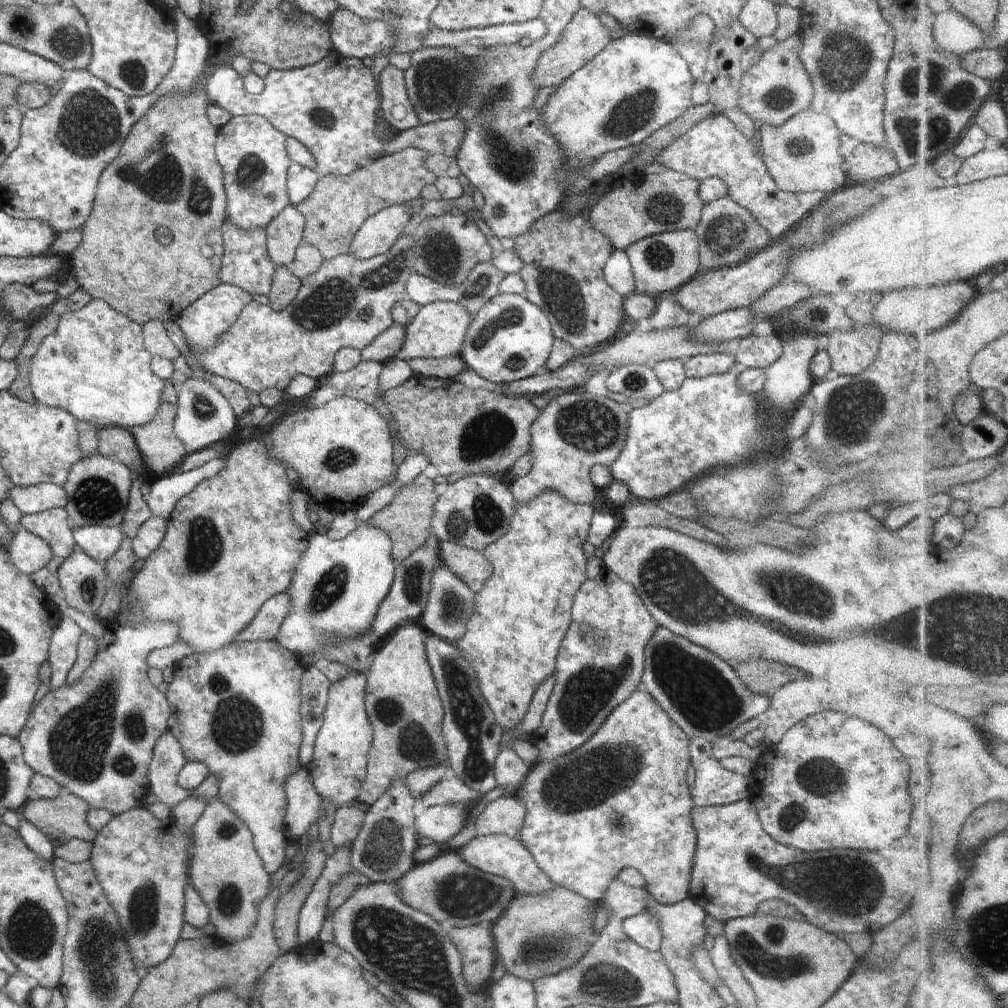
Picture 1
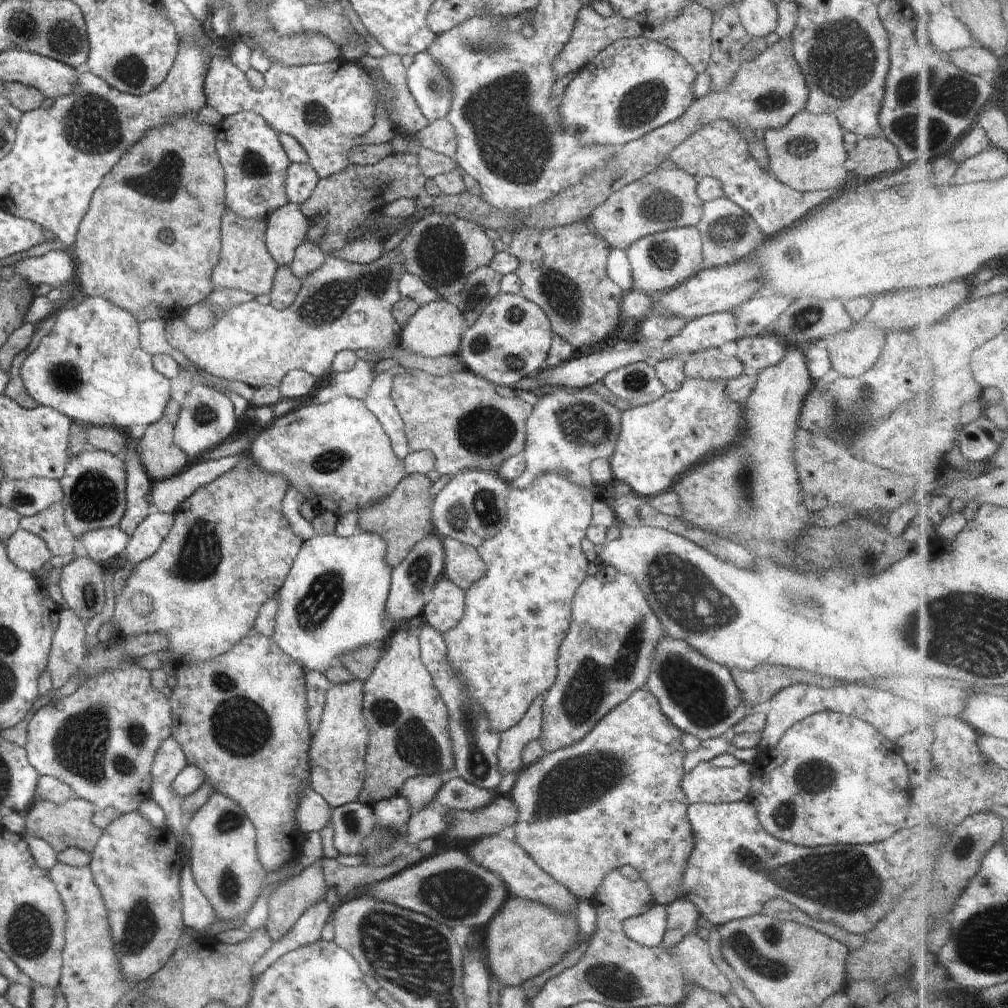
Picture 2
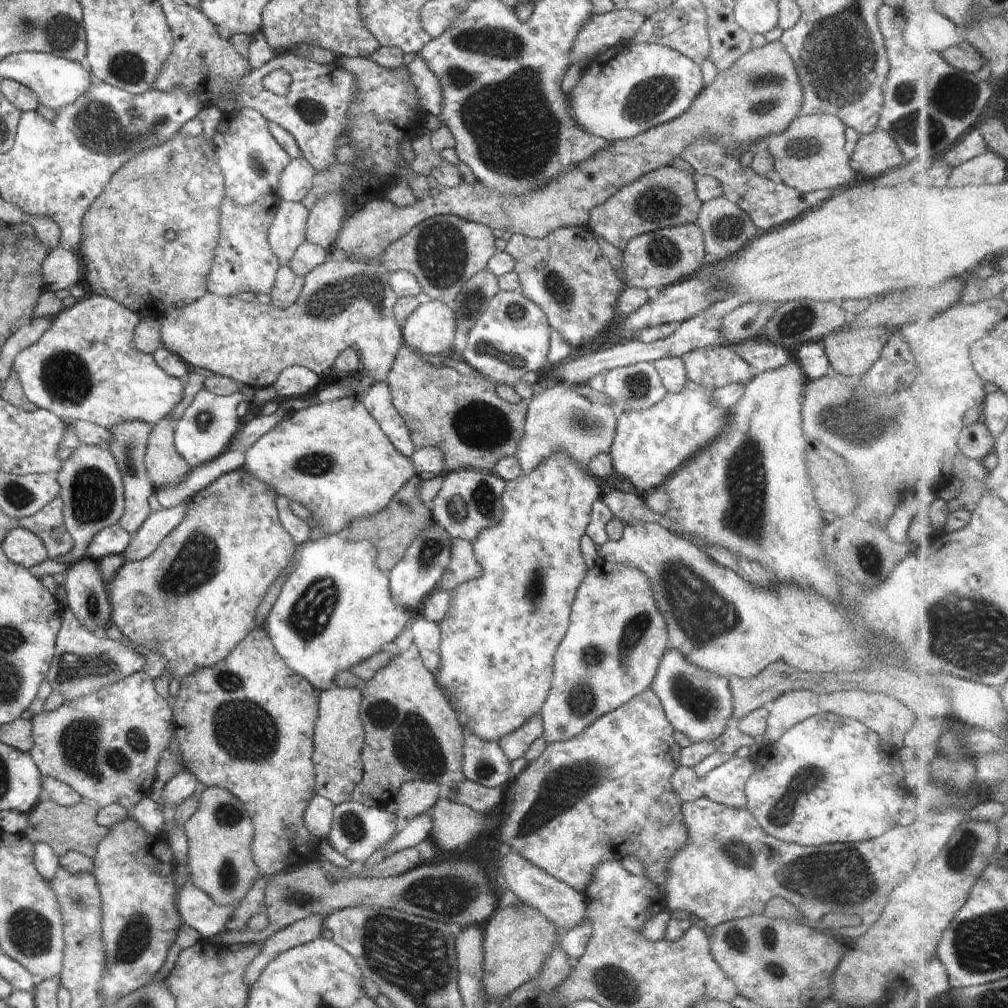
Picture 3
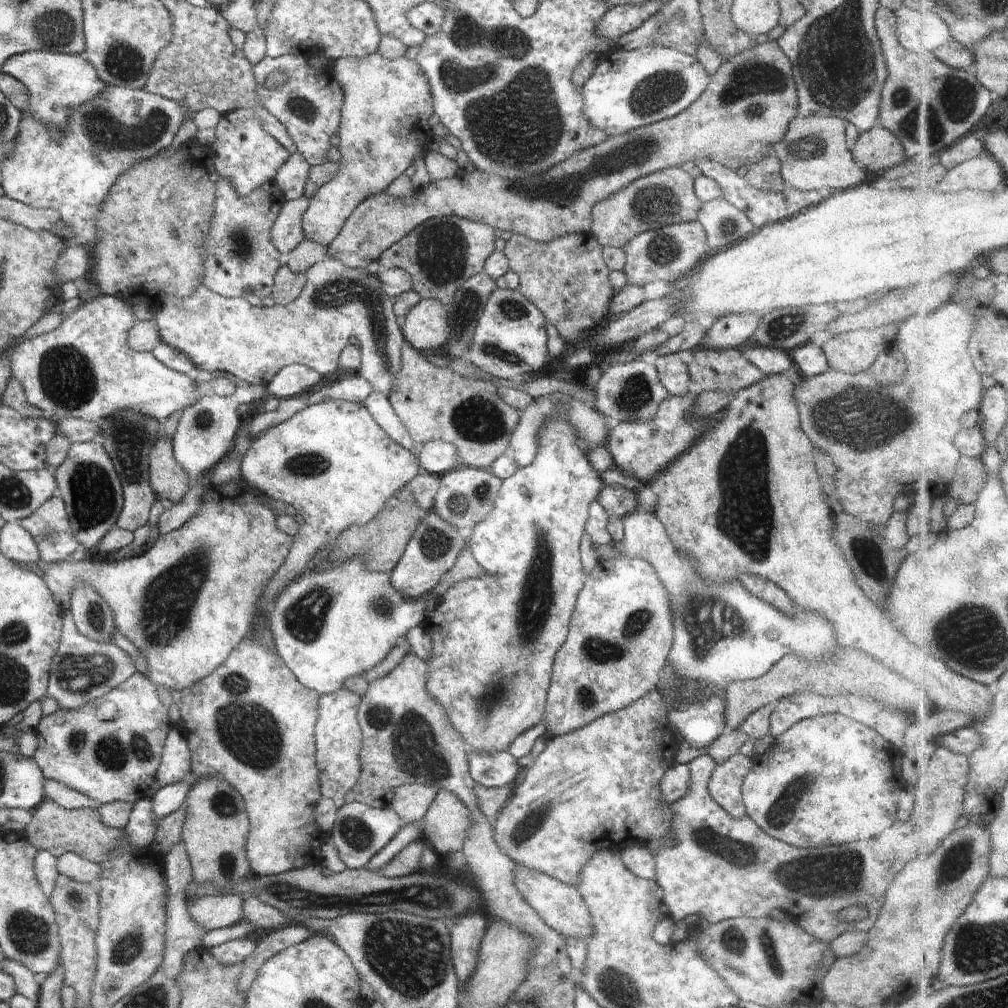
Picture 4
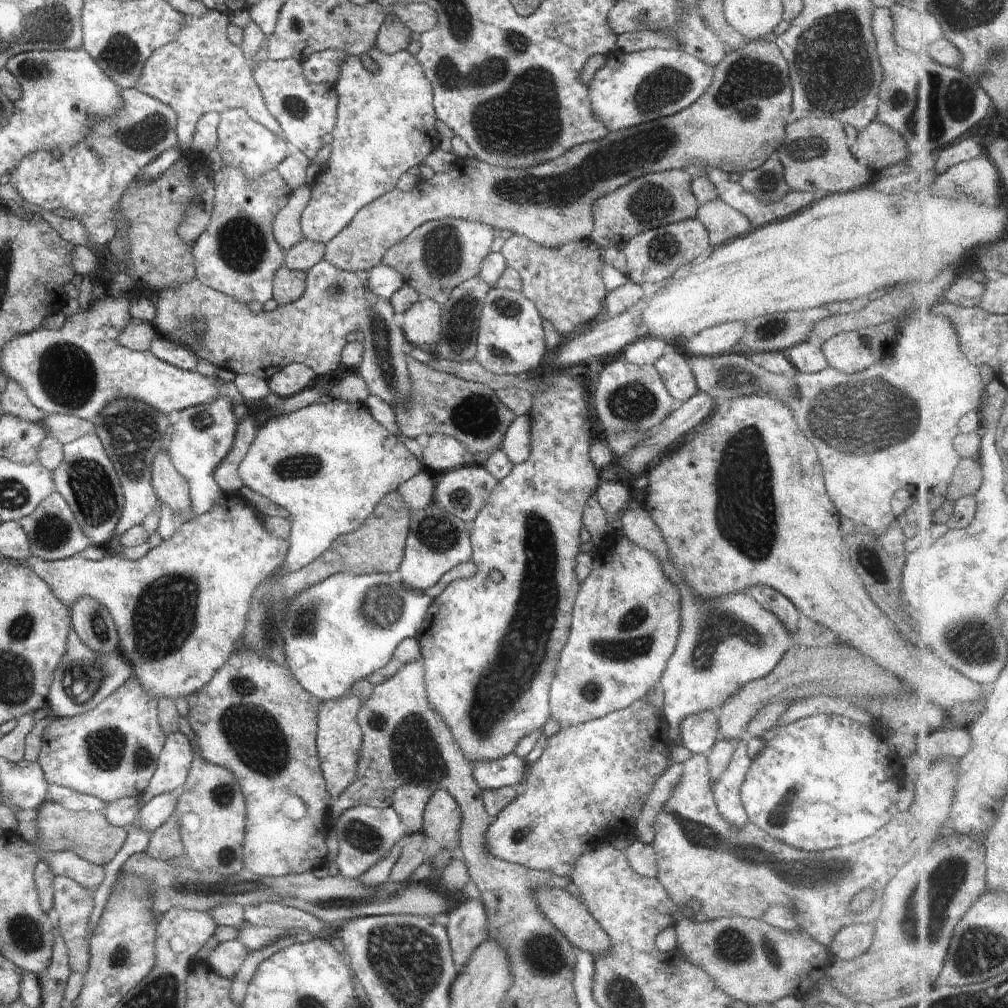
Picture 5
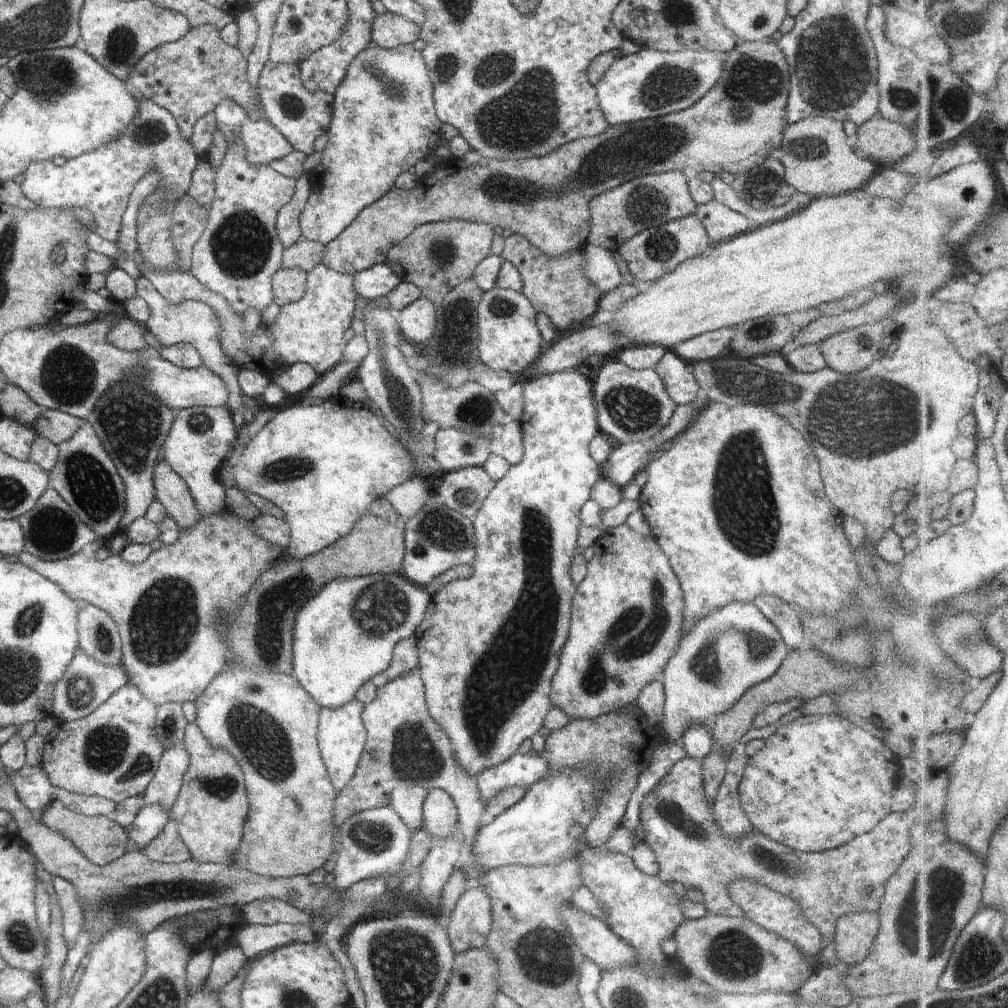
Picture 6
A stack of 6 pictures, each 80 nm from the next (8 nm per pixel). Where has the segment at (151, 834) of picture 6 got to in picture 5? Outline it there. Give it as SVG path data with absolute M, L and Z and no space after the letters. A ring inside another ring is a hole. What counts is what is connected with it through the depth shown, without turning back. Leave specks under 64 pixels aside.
M176 790L172 793L159 794L140 808L136 819L141 822L143 829L152 834L175 814L179 792L180 790Z

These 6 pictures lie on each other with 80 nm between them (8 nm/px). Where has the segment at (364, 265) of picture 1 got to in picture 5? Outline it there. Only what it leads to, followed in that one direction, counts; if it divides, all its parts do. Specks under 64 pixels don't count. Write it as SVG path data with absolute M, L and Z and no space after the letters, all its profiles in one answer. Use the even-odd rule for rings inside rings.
M322 259L307 270L307 283L304 294L287 305L278 305L272 311L260 311L254 314L243 302L234 300L227 294L218 292L194 278L176 287L167 287L158 292L156 315L152 324L159 335L175 343L187 346L199 359L230 370L234 375L252 374L267 381L273 374L292 363L302 363L311 368L317 375L326 377L340 369L341 351L345 347L345 336L349 332L359 335L363 344L363 362L357 373L364 379L372 395L388 403L393 411L404 405L411 407L411 380L407 371L407 338L394 321L395 310L389 299L373 293L357 274L352 271L337 269L330 261ZM195 319L203 319L205 333L198 338L193 331Z

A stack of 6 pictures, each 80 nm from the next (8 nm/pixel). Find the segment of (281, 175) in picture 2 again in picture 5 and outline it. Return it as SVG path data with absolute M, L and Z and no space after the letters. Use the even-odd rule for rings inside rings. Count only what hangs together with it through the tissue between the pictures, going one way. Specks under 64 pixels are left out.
M228 108L219 115L217 147L222 160L226 164L240 167L249 179L258 178L266 171L274 171L277 164L288 158L294 150L286 139L276 136L268 127L252 120L244 108Z

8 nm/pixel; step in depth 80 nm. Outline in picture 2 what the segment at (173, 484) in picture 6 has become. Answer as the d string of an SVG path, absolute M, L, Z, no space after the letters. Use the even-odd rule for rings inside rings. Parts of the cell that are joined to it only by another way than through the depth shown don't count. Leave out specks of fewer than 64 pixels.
M170 398L162 418L139 434L139 456L152 482L174 476L191 463L189 456L173 439L180 409L180 405Z

